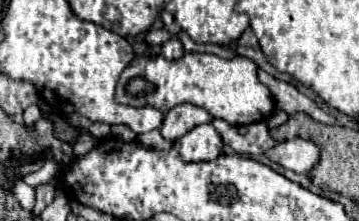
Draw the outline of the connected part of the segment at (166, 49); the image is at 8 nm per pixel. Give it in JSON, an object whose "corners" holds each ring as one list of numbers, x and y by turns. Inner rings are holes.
{"corners":[[171,39,167,43,163,43,163,57,165,59,177,59,177,57,183,57,183,45,179,39]]}

